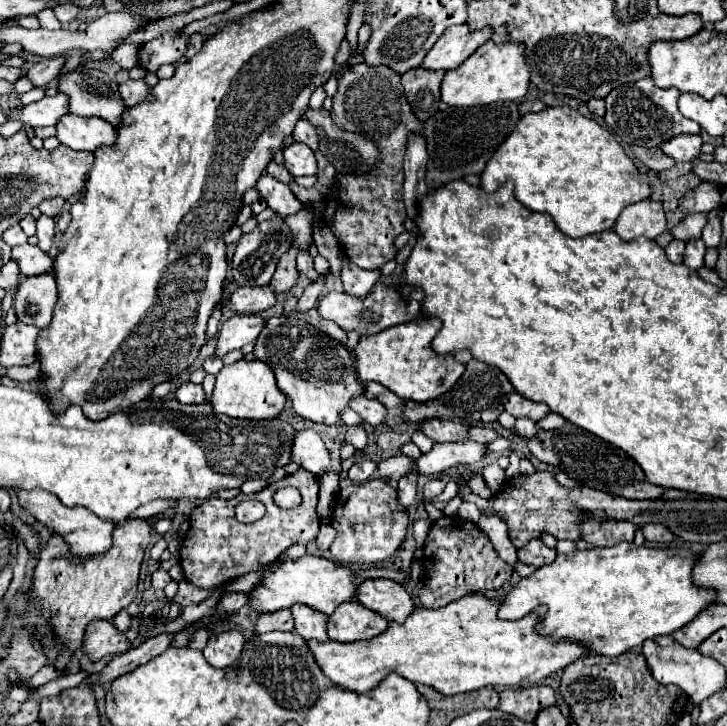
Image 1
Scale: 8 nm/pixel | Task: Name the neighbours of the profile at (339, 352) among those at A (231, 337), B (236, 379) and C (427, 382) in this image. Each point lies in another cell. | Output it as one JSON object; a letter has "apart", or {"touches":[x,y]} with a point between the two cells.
{"A":{"touches":[259,333]},"B":{"touches":[274,376]},"C":{"touches":[356,369]}}

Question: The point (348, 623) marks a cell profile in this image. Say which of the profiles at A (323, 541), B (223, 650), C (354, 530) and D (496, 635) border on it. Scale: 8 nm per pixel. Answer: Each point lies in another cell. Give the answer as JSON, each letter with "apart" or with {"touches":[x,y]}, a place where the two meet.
{"A":"apart","B":"apart","C":"apart","D":{"touches":[361,639]}}

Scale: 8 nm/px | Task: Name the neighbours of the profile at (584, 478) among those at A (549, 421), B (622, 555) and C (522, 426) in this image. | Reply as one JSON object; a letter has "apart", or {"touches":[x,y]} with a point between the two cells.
{"A":{"touches":[553,429]},"B":"apart","C":{"touches":[532,436]}}

